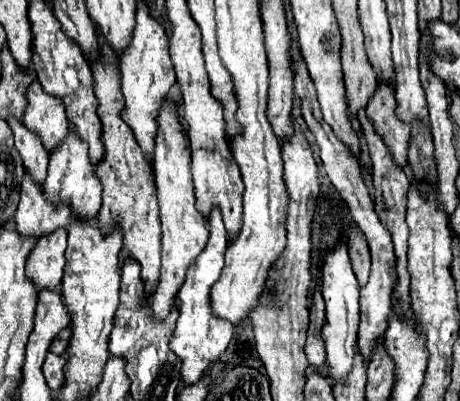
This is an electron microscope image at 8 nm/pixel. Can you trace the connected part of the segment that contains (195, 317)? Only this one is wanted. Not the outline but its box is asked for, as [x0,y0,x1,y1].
[171,207,233,385]

